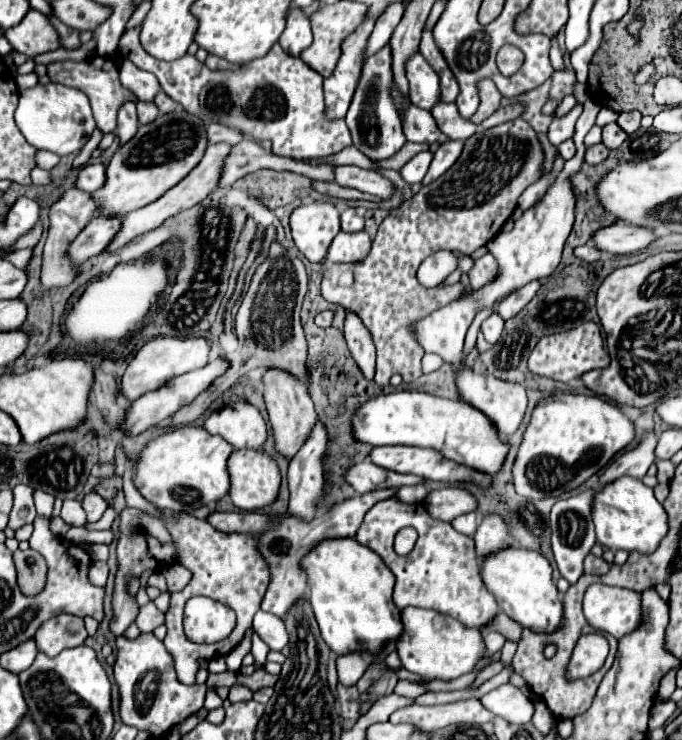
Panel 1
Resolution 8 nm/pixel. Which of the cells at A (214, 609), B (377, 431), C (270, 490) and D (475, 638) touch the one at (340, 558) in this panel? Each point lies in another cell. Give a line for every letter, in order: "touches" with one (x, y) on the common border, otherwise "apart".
A: apart
B: apart
C: apart
D: touches (403, 626)

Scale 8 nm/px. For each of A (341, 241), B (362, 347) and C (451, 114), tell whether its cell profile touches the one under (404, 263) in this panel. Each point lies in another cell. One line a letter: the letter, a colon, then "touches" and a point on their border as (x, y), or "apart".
A: touches (354, 261)
B: touches (370, 334)
C: touches (472, 135)

